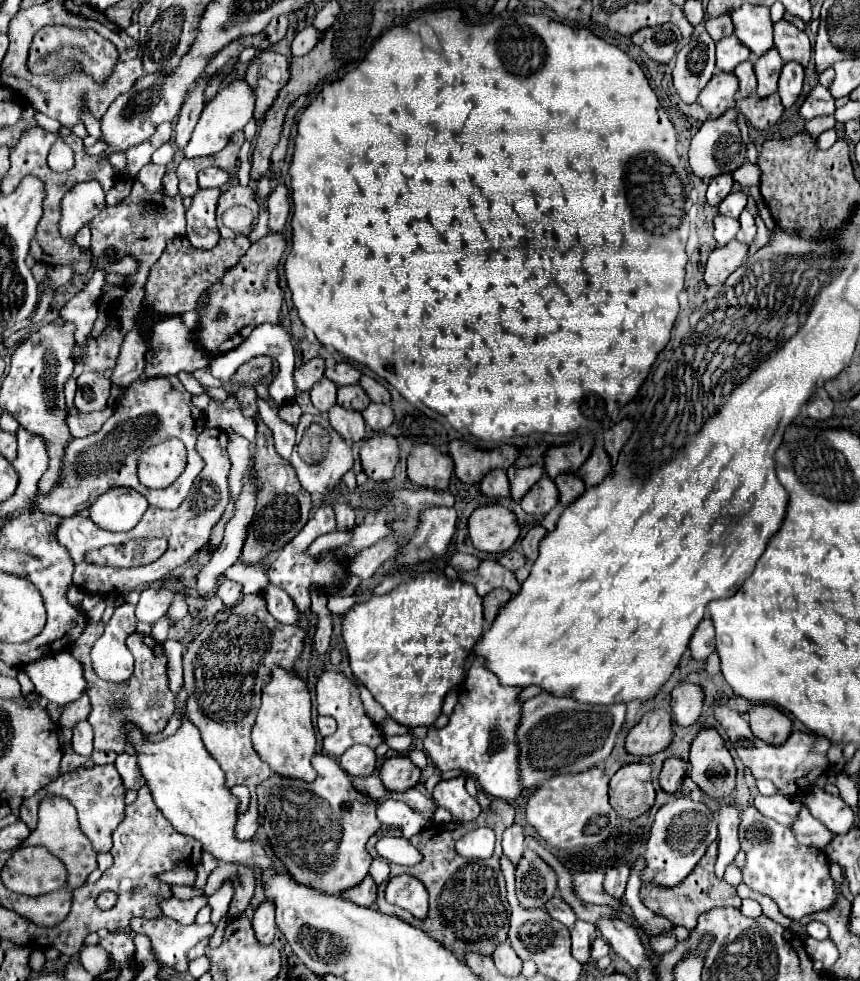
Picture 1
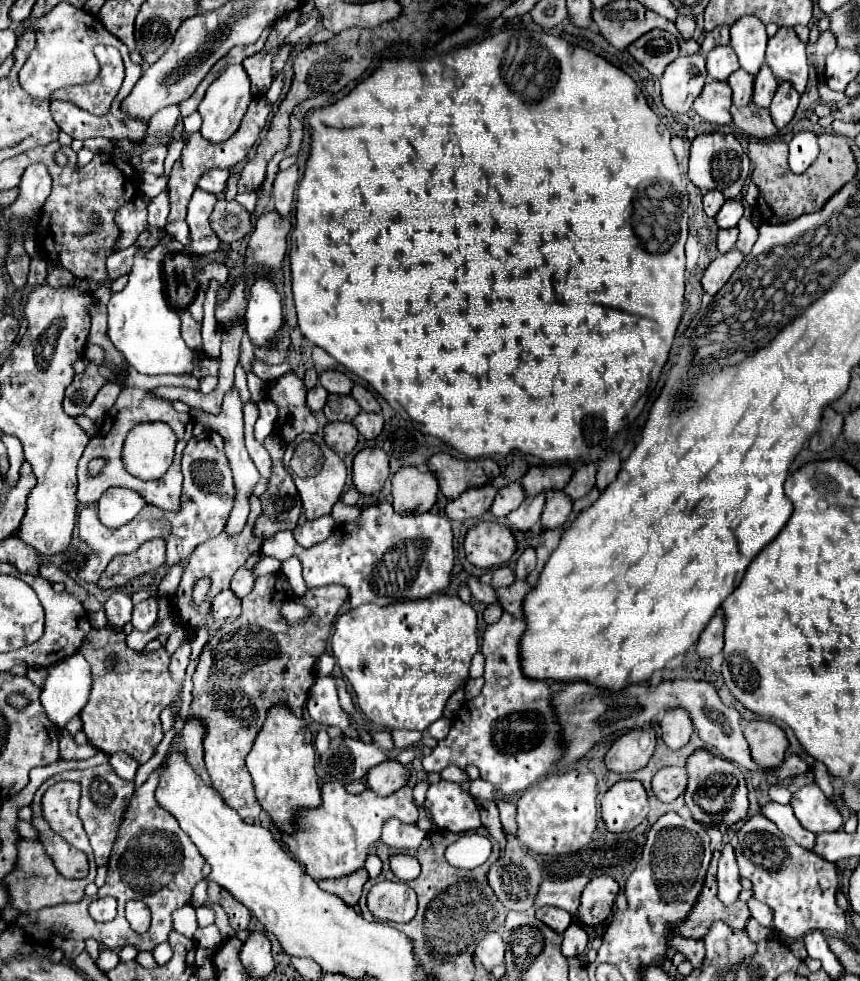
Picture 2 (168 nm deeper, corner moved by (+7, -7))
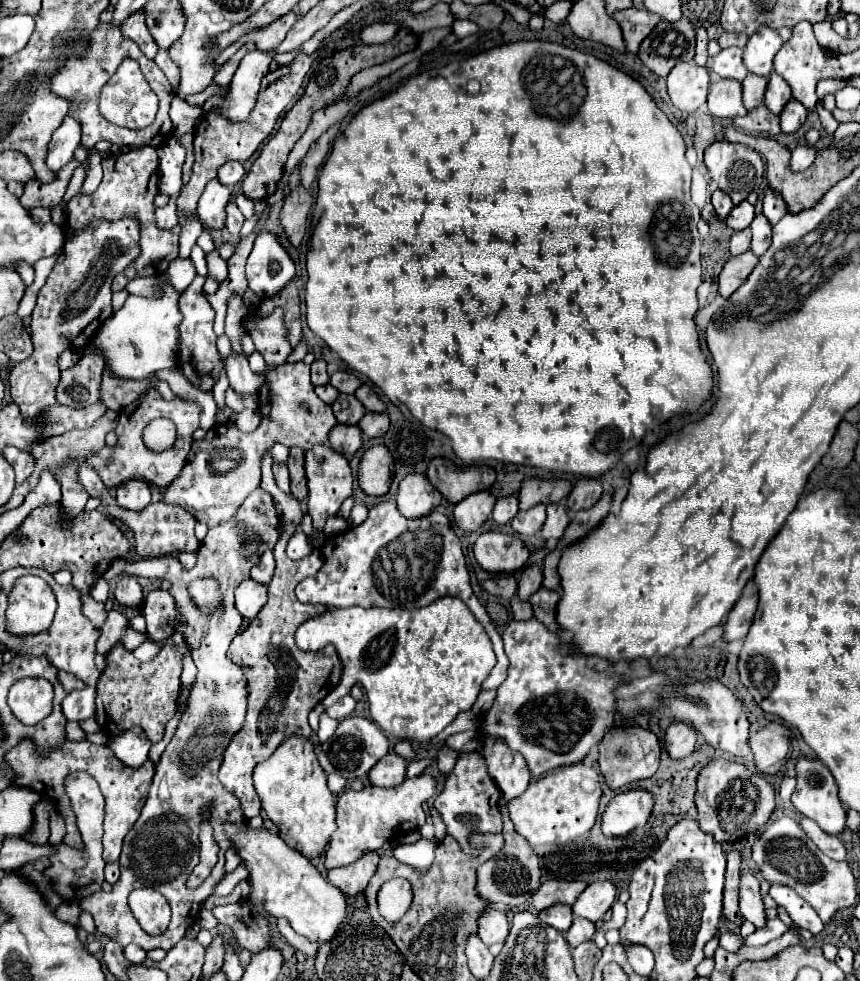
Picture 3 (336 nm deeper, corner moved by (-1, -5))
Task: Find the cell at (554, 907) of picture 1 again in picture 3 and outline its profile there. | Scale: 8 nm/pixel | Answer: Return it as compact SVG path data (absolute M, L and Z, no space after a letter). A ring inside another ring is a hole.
M553 905L553 907L545 909L545 911L541 911L541 913L539 913L539 919L541 919L543 923L555 927L557 931L565 933L565 931L569 931L569 927L571 927L573 911L571 911L569 905Z

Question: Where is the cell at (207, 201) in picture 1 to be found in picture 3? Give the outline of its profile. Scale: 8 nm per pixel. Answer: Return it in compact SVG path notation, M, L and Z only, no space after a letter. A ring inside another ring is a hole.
M213 179L205 187L203 195L199 197L197 215L207 229L223 229L225 227L225 205L229 203L229 197L231 197L231 189L221 185L217 179Z

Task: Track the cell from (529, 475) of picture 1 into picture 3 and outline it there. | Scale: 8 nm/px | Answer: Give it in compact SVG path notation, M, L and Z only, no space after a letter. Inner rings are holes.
M509 495L509 497L501 497L497 499L495 503L495 509L493 509L493 519L495 523L503 525L507 521L511 521L519 511L519 499L517 495Z

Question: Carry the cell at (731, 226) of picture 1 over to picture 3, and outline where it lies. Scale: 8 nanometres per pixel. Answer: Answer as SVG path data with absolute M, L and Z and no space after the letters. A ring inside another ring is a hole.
M743 229L743 231L733 233L733 237L731 237L731 255L745 253L749 249L749 243L751 243L751 229Z

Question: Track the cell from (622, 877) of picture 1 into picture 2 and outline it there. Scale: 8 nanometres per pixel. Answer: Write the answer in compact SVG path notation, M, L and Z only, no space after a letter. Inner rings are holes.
M601 875L591 879L581 895L581 905L575 917L589 927L605 923L609 919L609 913L613 911L613 901L617 893L619 893L619 885L615 883L613 877Z

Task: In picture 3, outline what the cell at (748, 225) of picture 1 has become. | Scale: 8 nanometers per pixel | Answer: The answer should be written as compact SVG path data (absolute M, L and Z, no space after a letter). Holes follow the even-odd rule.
M757 213L753 223L751 223L751 231L753 231L753 239L751 239L751 251L761 257L767 247L771 245L771 223L767 221L767 217L763 213Z

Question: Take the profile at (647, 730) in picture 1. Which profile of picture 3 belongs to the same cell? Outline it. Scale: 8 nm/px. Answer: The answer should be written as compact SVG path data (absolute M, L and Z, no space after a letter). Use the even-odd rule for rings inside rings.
M639 725L613 727L611 731L605 733L603 741L599 743L599 769L607 785L613 789L651 777L659 767L659 757L661 757L661 745L657 735Z

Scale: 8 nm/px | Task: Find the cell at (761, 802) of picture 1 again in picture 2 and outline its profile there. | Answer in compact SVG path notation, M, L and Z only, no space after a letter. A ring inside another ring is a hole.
M767 803L763 807L763 815L767 819L771 819L781 833L789 835L797 845L801 845L803 849L813 849L815 845L815 833L809 833L795 817L793 807L791 805L781 805L781 803Z

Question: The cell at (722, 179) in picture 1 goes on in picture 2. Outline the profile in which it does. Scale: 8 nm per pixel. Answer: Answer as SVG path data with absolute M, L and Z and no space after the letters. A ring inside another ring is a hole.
M707 191L707 193L703 195L703 211L705 211L709 217L715 217L715 215L719 213L719 209L723 207L723 203L725 203L725 199L723 199L723 195L717 193L717 191Z

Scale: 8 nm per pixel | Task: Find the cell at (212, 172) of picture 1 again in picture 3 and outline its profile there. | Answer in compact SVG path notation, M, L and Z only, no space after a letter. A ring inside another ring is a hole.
M229 161L229 163L225 163L225 165L219 167L217 179L219 179L223 185L233 187L235 183L239 183L239 181L243 179L243 175L245 175L243 163L239 163L239 161Z

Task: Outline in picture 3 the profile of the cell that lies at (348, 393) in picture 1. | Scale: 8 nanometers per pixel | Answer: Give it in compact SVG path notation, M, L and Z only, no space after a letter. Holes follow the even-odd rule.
M341 393L331 407L333 407L337 421L347 423L347 425L359 423L359 419L367 413L365 407L361 405L361 401L355 395L345 395L345 393Z

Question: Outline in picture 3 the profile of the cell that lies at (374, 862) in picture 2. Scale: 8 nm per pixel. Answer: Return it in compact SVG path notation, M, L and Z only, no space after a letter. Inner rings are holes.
M421 839L413 845L399 845L391 849L391 857L395 857L401 863L417 865L417 869L427 869L433 863L433 851L437 847L435 839Z

